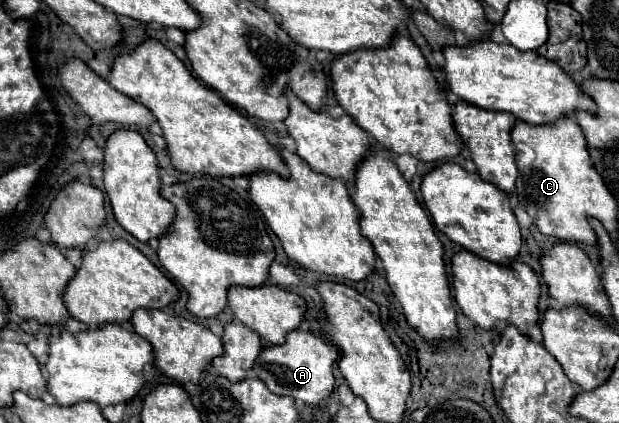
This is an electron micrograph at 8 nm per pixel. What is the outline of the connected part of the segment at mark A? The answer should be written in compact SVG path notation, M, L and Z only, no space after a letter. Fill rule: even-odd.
M294 329L286 335L286 343L282 345L266 345L258 359L254 361L254 373L264 385L276 395L288 395L296 401L304 401L306 405L318 405L322 399L330 395L334 389L334 375L332 365L338 357L338 349L316 337L310 331Z

